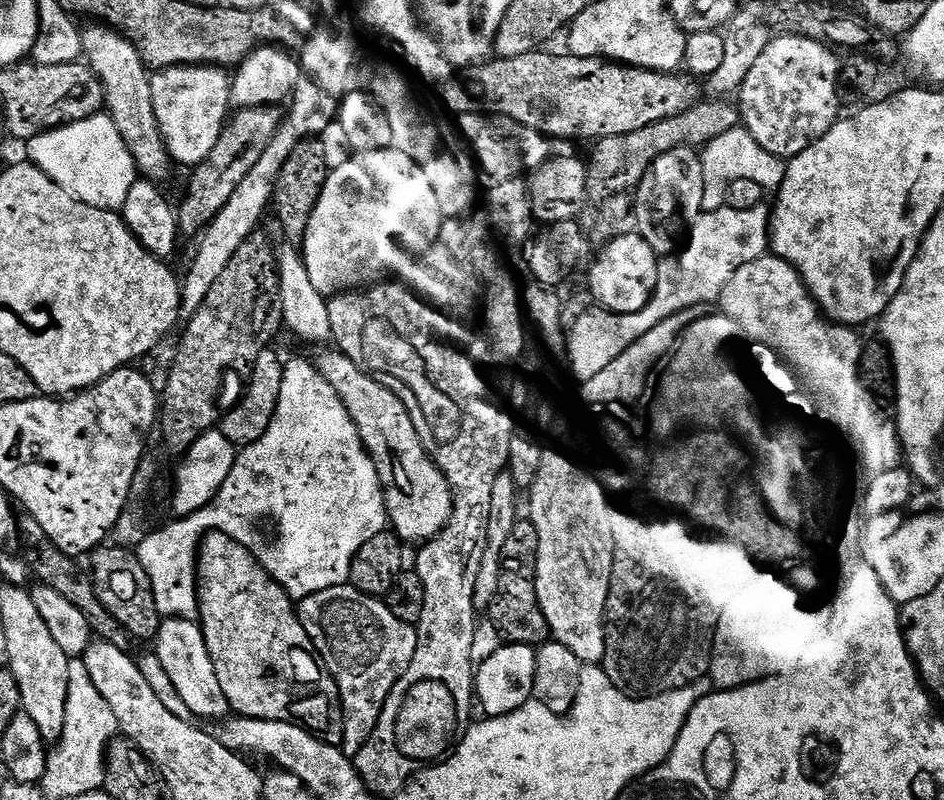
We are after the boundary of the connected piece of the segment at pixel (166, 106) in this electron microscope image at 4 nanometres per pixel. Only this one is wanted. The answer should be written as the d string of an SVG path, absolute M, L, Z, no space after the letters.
M179 64L151 73L150 94L154 118L173 165L185 164L185 169L191 170L208 157L210 150L214 150L232 104L230 76L224 72L227 71L220 66Z

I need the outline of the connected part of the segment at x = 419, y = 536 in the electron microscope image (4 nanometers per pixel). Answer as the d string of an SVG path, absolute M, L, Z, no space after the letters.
M340 350L328 352L318 360L318 371L344 403L364 449L368 451L368 457L378 470L391 531L401 541L409 540L416 545L433 540L453 517L453 491L420 443L416 427L412 425L401 397L383 388L375 380L375 375L369 374L350 357Z

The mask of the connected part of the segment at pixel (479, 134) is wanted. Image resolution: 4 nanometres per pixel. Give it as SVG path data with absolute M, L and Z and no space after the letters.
M483 111L465 112L459 117L459 120L459 135L462 137L479 175L483 179L485 176L489 185L517 179L524 174L520 172L531 173L535 169L541 168L553 155L553 141L543 132L514 122L505 116L485 114Z

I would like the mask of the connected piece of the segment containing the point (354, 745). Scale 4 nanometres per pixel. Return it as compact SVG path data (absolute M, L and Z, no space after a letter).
M351 583L339 584L337 588L315 592L313 596L299 601L296 616L302 622L313 648L320 646L326 652L325 660L330 662L328 674L333 679L339 707L340 704L342 706L342 728L344 730L342 749L345 755L353 758L370 738L379 716L382 714L384 704L407 675L407 673L405 674L407 668L413 667L416 628L394 618L383 599L368 596L365 592L360 592L357 588L352 587Z

